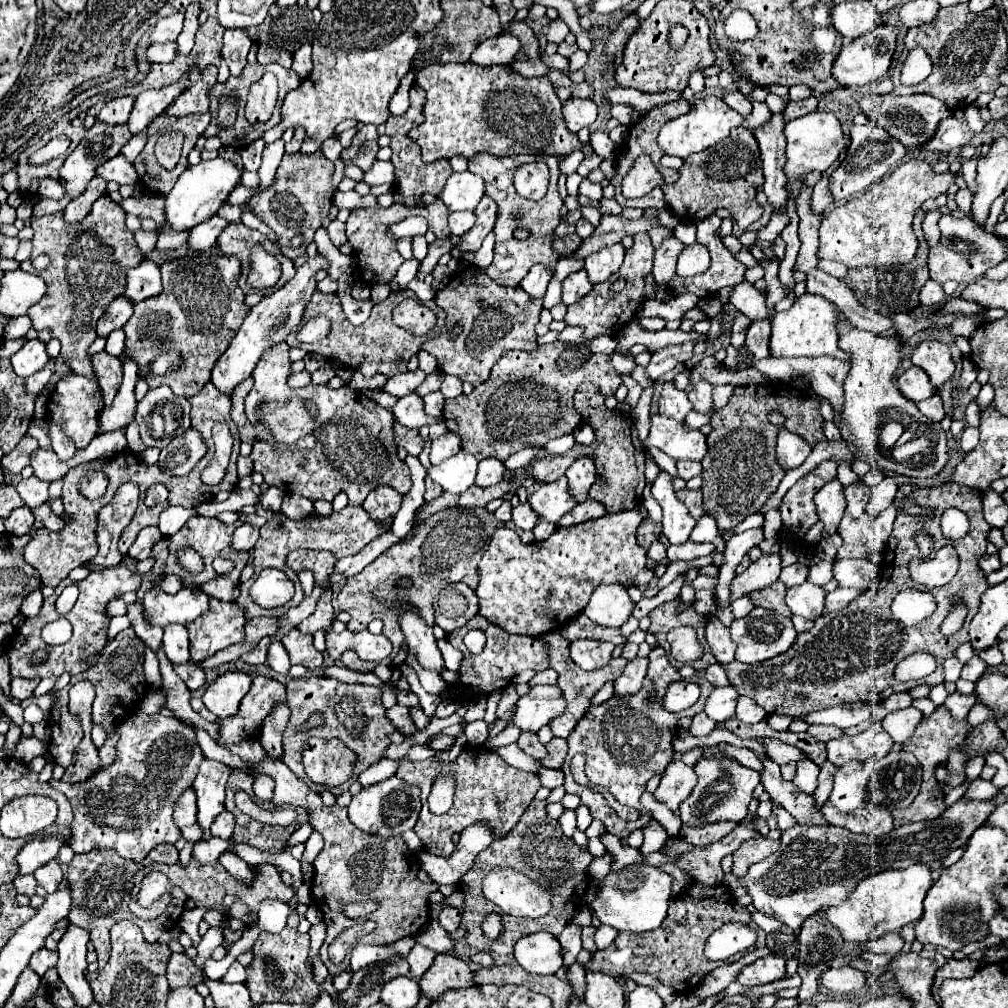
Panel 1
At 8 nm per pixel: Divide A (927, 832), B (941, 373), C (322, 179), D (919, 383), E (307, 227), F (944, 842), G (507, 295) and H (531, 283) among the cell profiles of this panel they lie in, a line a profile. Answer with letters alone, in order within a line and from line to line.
A F
B
C E
D
G
H

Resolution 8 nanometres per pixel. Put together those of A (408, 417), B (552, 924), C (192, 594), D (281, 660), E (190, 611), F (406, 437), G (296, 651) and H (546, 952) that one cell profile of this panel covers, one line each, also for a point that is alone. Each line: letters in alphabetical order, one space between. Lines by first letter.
A
B
C E
D
F
G
H

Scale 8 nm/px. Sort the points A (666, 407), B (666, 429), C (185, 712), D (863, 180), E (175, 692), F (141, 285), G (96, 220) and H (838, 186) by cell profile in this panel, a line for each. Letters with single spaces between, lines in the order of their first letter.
A
B
C E
D H
F
G

